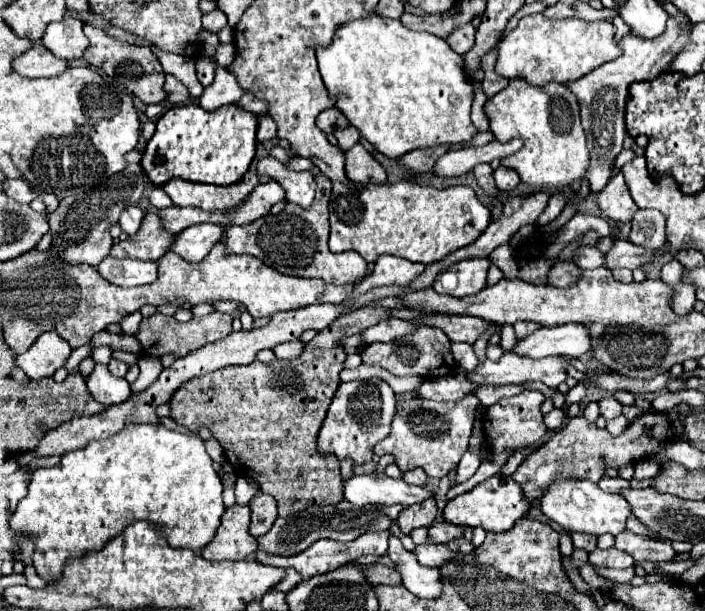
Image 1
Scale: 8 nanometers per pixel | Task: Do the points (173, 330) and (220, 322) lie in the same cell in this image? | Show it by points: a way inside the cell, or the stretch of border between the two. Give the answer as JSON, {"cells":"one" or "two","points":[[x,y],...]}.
{"cells":"one","points":[[197,328]]}

